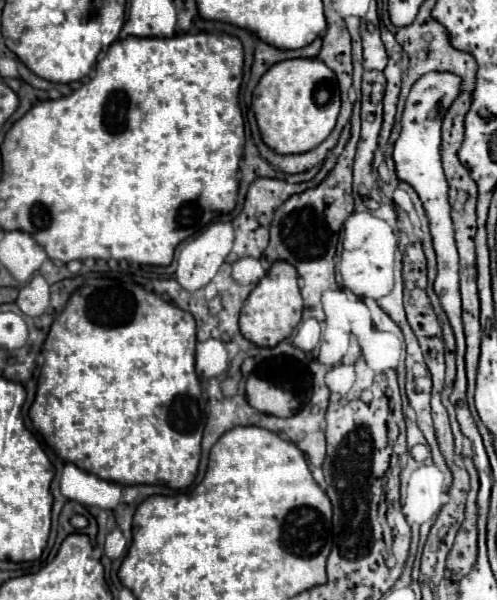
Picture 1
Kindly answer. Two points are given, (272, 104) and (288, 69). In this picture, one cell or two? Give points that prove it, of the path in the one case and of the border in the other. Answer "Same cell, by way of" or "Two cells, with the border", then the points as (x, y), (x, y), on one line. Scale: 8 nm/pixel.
Same cell, by way of (271, 104)

